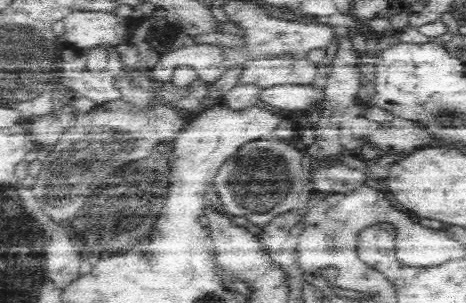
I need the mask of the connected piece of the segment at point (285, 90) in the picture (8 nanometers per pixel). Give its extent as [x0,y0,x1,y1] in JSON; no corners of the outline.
[259,85,323,110]

